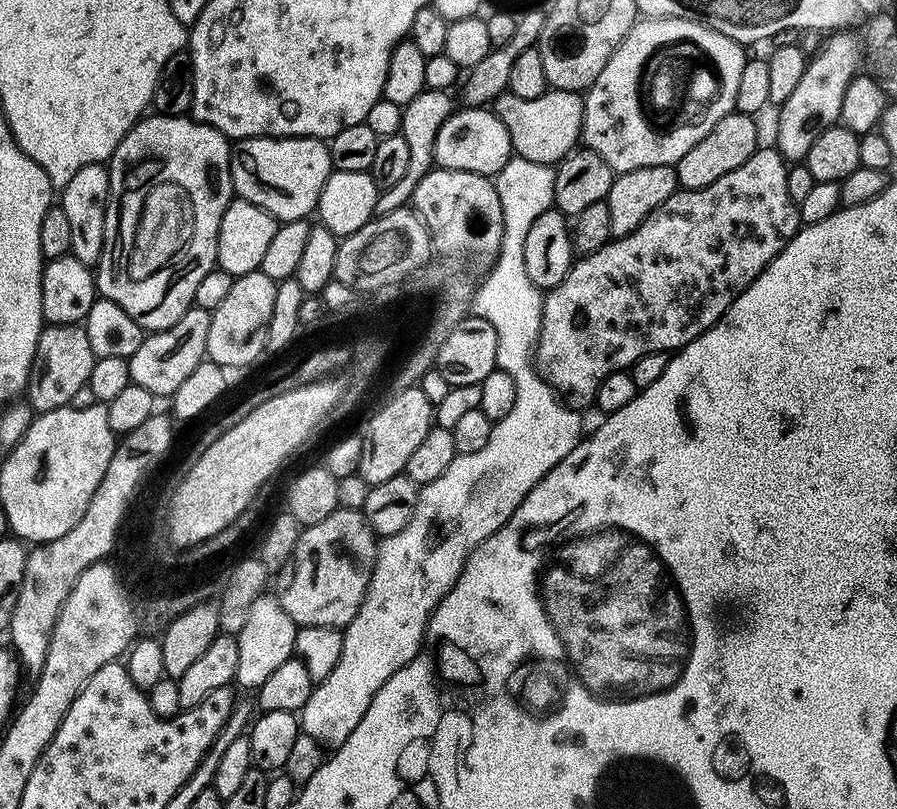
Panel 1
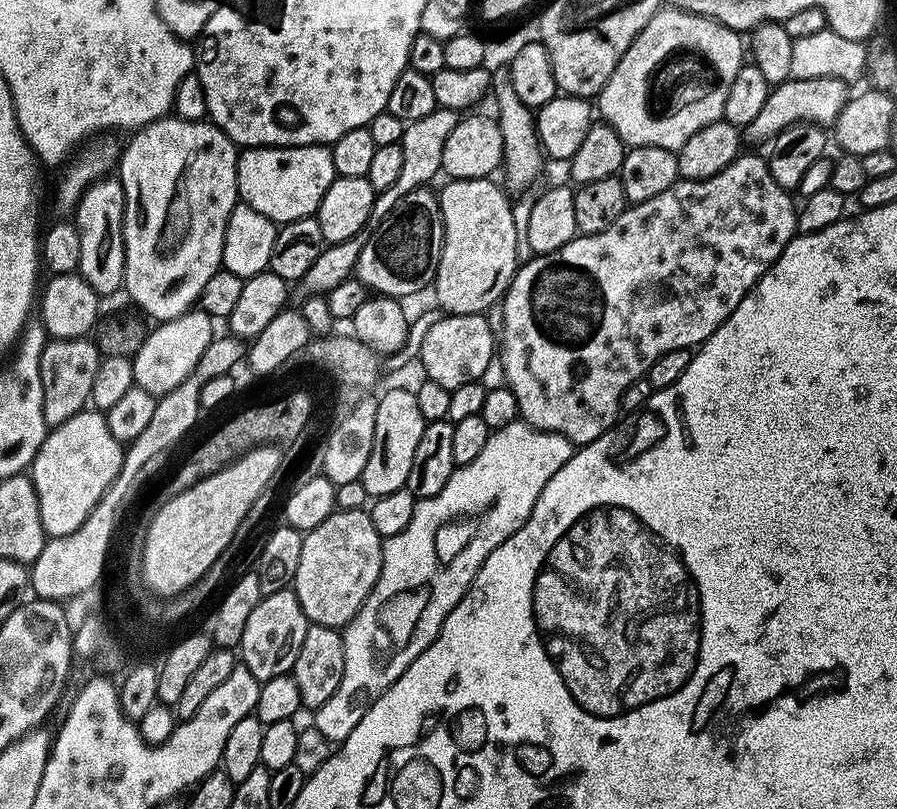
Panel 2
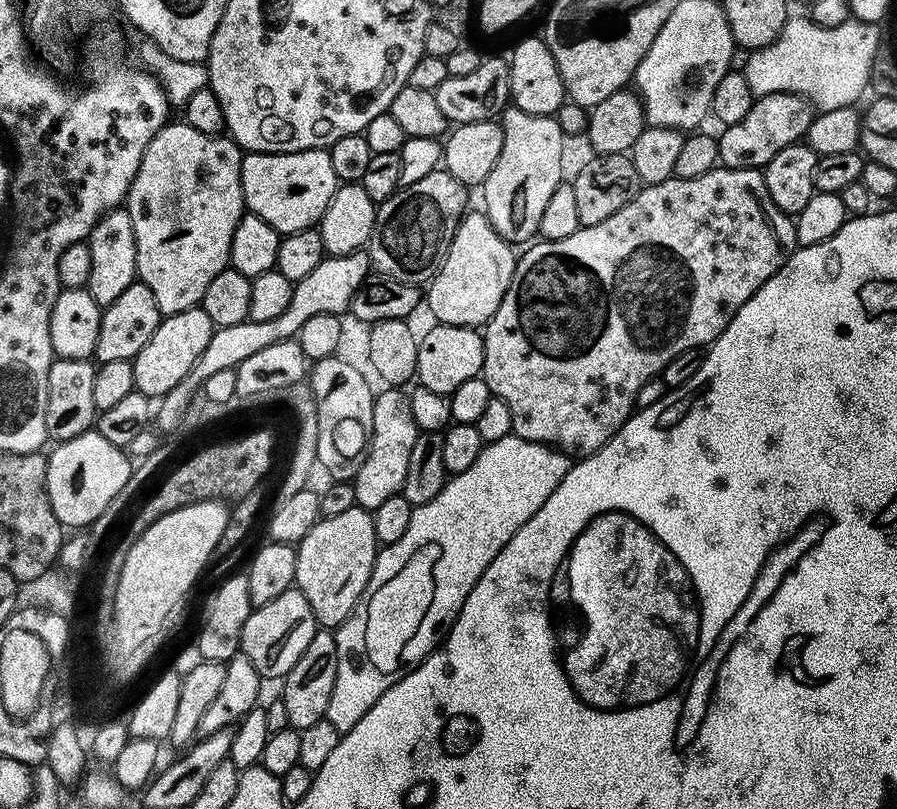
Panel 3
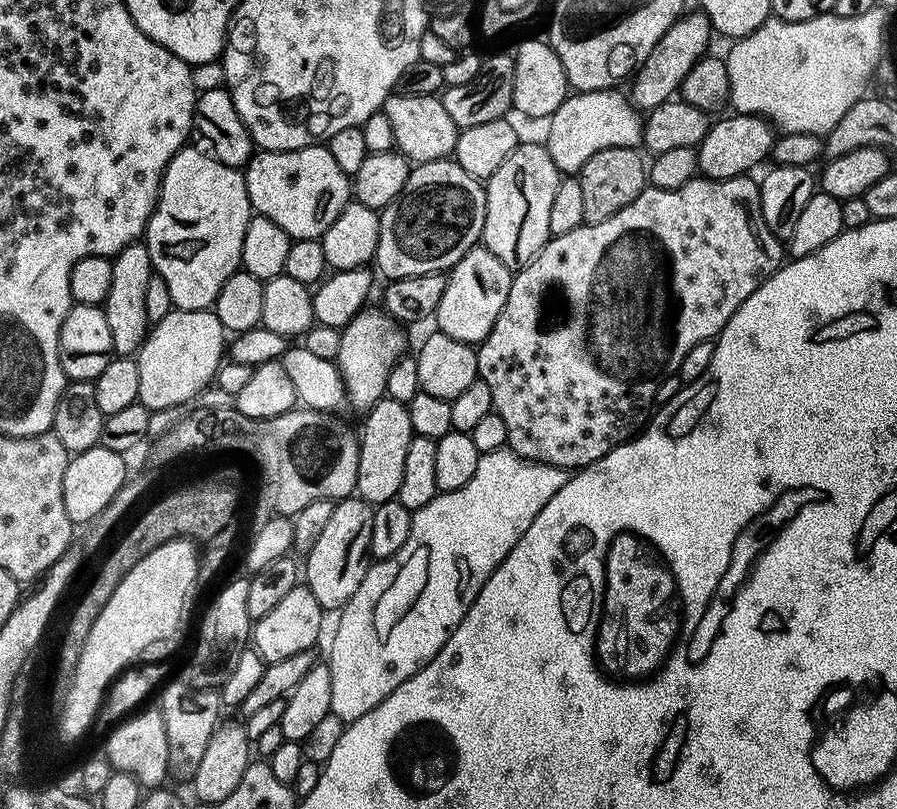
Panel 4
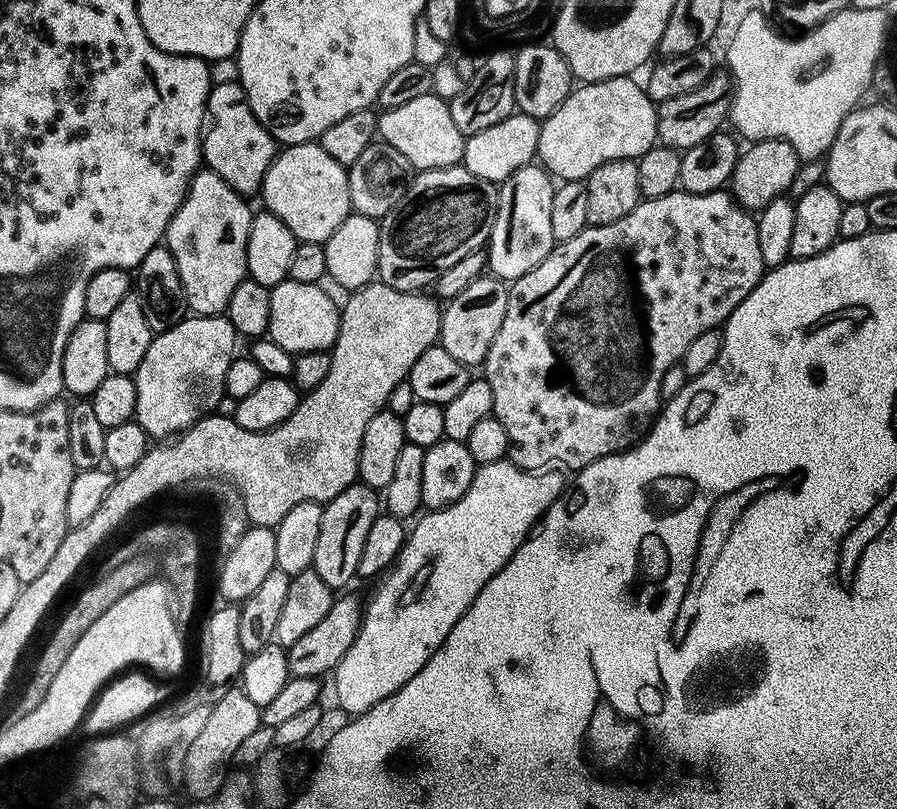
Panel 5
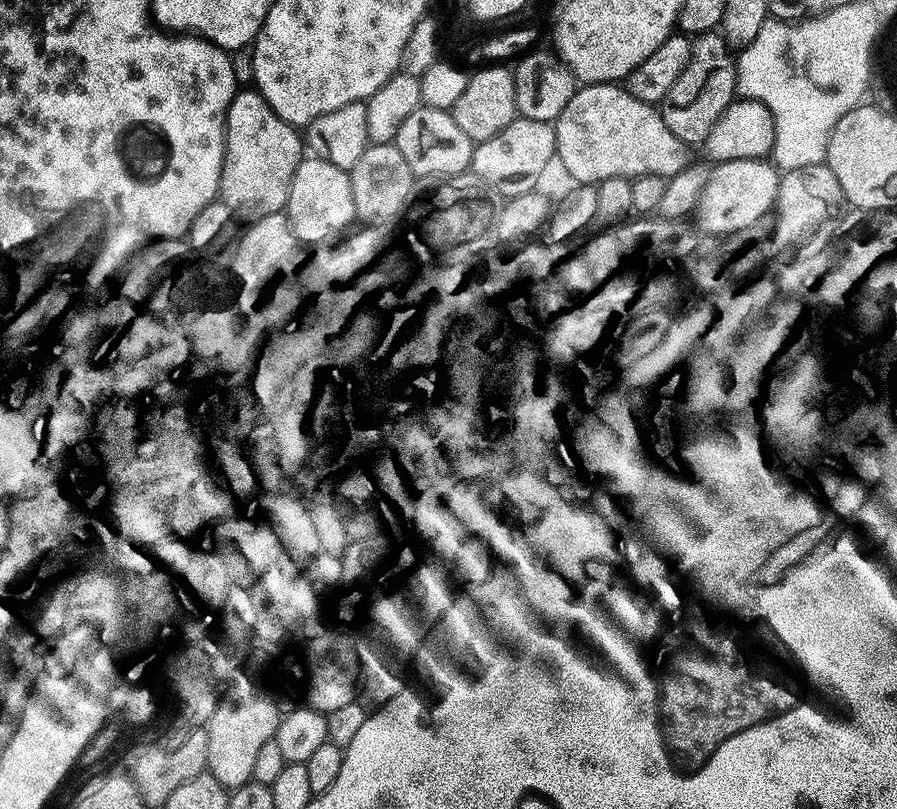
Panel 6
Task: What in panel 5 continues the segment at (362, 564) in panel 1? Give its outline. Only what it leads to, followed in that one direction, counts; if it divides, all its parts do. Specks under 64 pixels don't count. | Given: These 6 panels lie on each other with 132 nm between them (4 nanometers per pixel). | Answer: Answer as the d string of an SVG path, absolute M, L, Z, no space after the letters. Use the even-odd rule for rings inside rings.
M355 482L342 490L337 497L324 504L322 531L318 533L318 547L314 549L314 562L318 578L333 590L344 590L351 580L357 579L358 558L362 558L362 546L366 533L374 526L374 518L381 515L382 500L377 489L367 488Z

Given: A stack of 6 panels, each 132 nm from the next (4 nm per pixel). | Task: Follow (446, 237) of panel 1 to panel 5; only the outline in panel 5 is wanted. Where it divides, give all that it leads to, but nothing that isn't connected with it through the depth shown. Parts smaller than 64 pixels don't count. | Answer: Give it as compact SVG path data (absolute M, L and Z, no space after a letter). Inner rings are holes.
M492 274L479 276L477 280L470 282L470 286L462 290L462 294L443 305L439 347L444 348L451 358L456 358L464 365L483 365L490 350L490 342L494 342L498 330L502 330L502 318L506 318L509 291L509 285Z

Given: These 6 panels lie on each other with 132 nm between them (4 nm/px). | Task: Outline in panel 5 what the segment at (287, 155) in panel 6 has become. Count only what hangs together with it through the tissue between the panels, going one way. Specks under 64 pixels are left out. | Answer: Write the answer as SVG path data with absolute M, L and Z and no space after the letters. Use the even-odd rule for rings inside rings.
M222 82L213 84L210 94L208 95L208 111L206 113L207 124L202 133L202 160L206 165L207 171L218 174L222 182L229 184L239 196L252 198L252 195L259 193L264 186L264 175L266 170L274 162L278 145L275 138L254 118L254 110L250 108L250 102L244 93L244 87L238 82Z

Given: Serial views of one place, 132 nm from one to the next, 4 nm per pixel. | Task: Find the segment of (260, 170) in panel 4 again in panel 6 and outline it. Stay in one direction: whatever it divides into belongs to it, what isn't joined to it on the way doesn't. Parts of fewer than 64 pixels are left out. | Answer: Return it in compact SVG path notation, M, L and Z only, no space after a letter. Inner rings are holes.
M314 155L301 159L298 170L294 170L294 178L290 182L286 215L294 226L301 245L335 245L353 227L356 220L354 194L350 190L348 172L334 166L334 162L326 162Z

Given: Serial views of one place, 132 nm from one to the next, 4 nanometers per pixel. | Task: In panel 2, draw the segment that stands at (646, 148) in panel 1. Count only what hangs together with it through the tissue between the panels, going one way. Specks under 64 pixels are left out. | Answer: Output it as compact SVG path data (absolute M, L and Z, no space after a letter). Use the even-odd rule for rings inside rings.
M671 6L656 12L650 18L648 25L634 38L634 42L622 54L618 66L614 66L614 74L604 83L604 88L598 93L600 112L603 123L608 124L620 135L625 145L637 148L638 146L662 146L666 150L676 152L702 126L710 126L710 122L721 119L726 106L727 95L734 86L741 67L746 63L746 44L742 41L741 33L735 32L709 16L699 16L693 12L681 12L679 8ZM698 46L706 50L706 56L718 66L718 74L722 78L722 88L716 92L674 92L668 98L666 94L652 92L646 94L646 78L654 64L664 58L670 50L684 52L686 60L698 52ZM652 98L652 104L648 104ZM652 106L652 108L650 108Z

